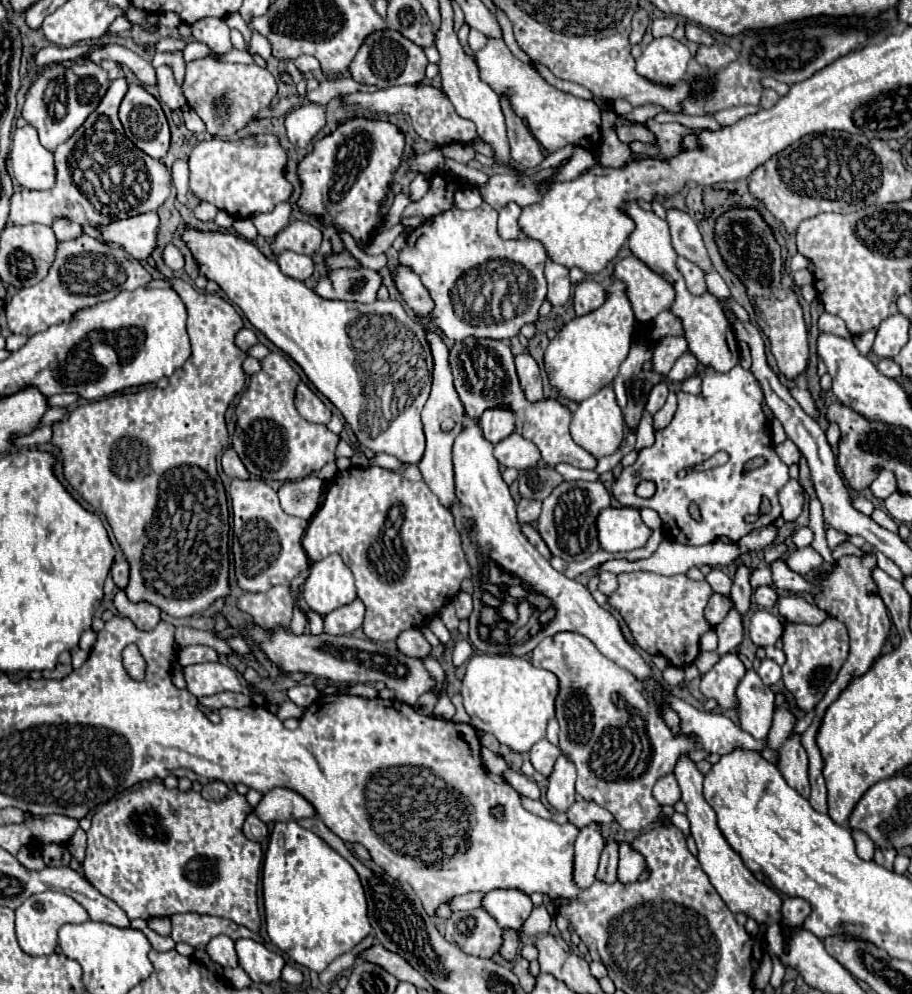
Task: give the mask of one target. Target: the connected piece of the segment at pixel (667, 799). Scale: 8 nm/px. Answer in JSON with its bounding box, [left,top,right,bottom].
[653,775,681,805]

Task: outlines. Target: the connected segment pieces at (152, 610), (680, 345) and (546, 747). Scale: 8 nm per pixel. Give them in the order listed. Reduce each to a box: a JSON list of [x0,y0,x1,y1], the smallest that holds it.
[[113,589,161,631],[653,337,687,375],[529,739,561,777]]

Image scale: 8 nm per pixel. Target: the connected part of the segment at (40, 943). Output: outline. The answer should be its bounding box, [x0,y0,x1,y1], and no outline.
[17,891,89,955]

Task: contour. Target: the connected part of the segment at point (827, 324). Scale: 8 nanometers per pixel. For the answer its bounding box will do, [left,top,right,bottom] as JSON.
[819,311,851,339]

